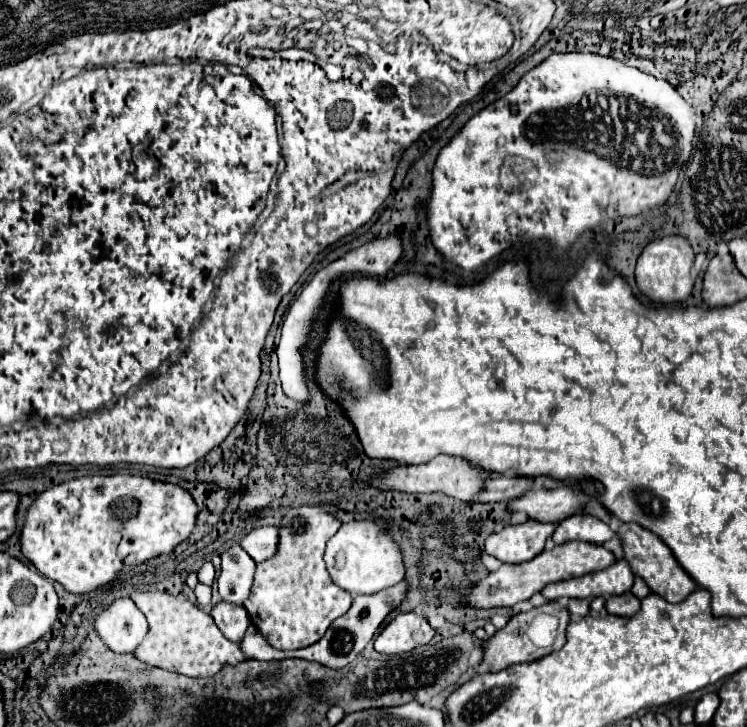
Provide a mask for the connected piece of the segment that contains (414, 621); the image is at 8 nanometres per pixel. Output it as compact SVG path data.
M398 614L376 638L374 648L380 654L404 654L434 638L434 628L420 614Z

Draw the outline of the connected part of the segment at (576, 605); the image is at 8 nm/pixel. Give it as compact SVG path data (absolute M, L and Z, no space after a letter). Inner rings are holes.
M570 600L568 602L568 612L572 618L582 618L590 612L590 600Z

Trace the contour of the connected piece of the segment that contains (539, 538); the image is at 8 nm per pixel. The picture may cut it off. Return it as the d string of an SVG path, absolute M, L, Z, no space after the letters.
M526 520L524 524L506 526L502 532L494 532L486 538L484 552L500 562L526 562L544 550L548 536L554 532L554 524Z

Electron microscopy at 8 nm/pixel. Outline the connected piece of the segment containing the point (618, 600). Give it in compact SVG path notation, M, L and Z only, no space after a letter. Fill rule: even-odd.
M620 594L620 596L610 596L606 600L606 610L608 614L616 616L634 616L640 608L640 600L634 594Z

